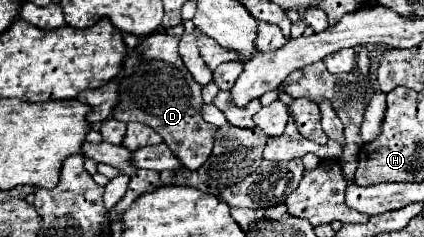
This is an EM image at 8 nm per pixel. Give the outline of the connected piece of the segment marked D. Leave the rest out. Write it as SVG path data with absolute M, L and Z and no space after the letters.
M165 31L147 35L135 49L125 55L125 67L119 85L119 105L113 109L113 117L123 123L143 123L155 129L171 151L181 159L187 169L199 169L213 151L215 125L207 123L201 115L203 99L201 85L185 69L177 53L179 37Z

